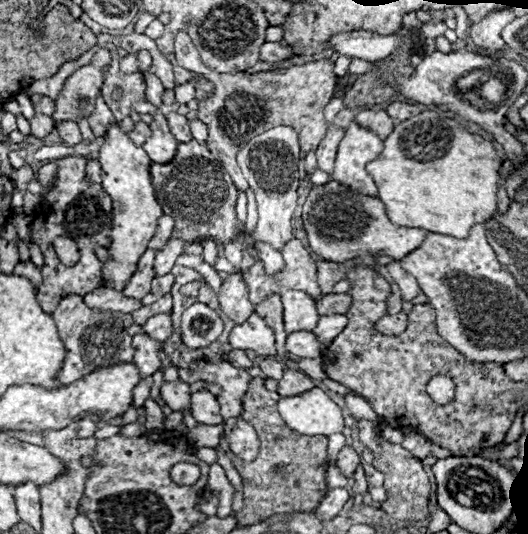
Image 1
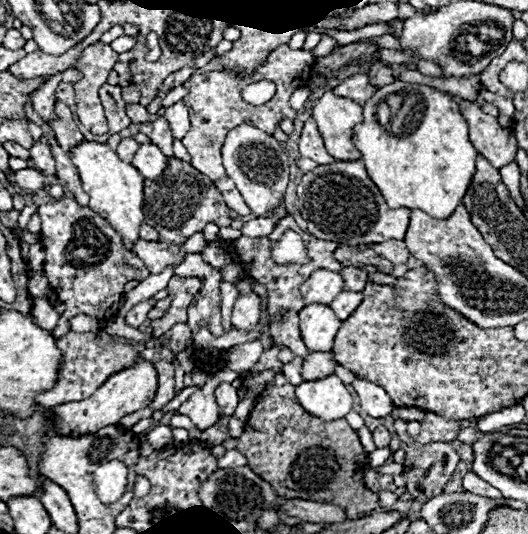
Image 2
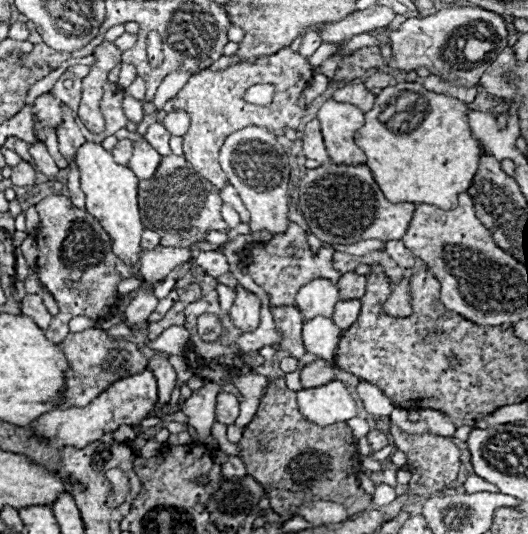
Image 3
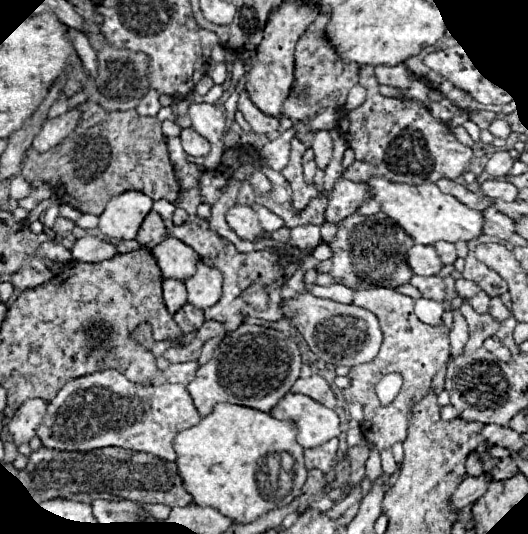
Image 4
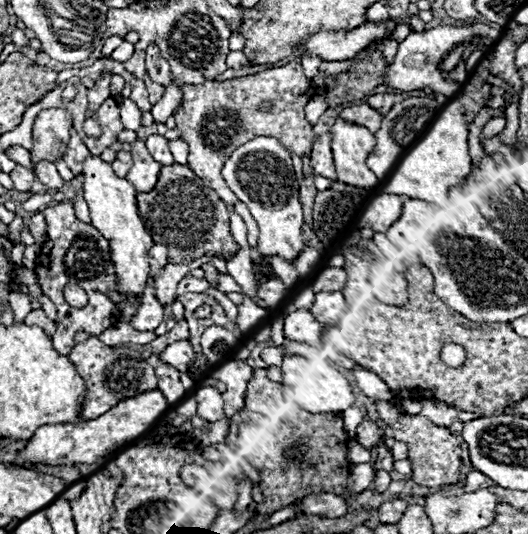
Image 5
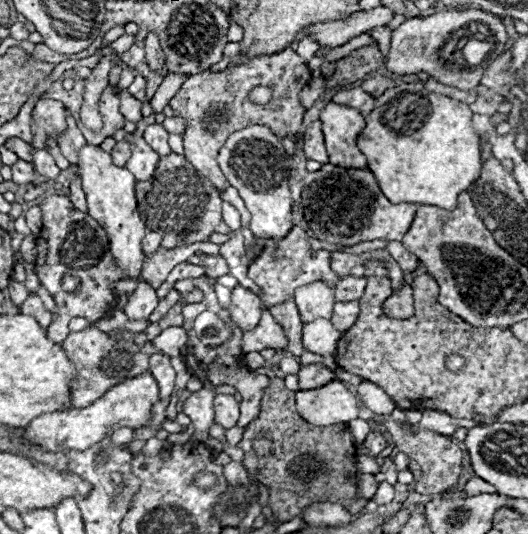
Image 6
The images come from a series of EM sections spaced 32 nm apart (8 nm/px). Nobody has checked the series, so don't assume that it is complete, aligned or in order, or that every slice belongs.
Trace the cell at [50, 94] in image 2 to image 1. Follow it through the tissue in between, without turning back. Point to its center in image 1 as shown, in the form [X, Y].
[77, 100]

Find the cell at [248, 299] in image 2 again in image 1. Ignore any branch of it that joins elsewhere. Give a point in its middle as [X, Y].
[233, 295]

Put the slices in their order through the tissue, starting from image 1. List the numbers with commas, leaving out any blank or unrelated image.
1, 5, 6, 3, 4, 2

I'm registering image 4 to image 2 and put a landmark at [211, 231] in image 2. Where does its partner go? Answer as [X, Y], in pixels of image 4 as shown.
[327, 253]

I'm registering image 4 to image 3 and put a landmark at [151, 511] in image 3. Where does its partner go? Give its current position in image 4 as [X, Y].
[173, 14]

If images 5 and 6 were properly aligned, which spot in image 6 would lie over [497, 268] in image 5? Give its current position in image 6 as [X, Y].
[499, 276]

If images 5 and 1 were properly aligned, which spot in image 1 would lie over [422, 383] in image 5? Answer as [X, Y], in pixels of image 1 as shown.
[406, 413]

